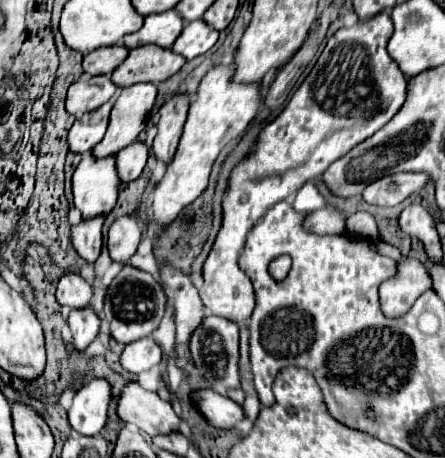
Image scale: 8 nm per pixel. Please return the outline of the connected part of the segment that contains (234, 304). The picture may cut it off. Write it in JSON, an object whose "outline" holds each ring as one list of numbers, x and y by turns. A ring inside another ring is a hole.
{"outline":[[386,11,374,15,372,19,358,21,352,27,338,29,328,39,316,65,300,83,300,87,292,93,282,113,260,131,254,149,230,171,228,189,222,199,222,225,202,267,204,285,200,289,200,299,212,315,240,323,248,319,254,311,254,289,248,275,238,267,238,257,244,249,250,229,262,219,268,207,272,207,278,201,292,199,308,179,322,175,330,163,346,155,354,145,358,145,366,137,374,135,402,107,406,99,406,75,400,71,400,67,396,67,396,61,386,51,386,43,392,37,392,31,392,19]]}

